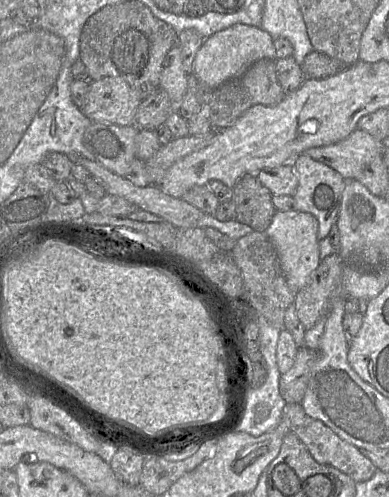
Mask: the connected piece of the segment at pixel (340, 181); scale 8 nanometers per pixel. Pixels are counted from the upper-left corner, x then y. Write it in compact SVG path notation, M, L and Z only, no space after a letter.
M299 154L293 158L291 166L298 177L298 185L293 195L295 211L310 213L316 218L317 240L320 241L327 237L332 226L336 225L346 179L334 169L305 154Z

